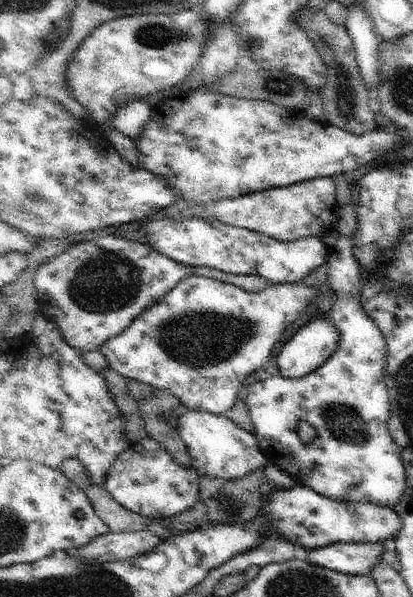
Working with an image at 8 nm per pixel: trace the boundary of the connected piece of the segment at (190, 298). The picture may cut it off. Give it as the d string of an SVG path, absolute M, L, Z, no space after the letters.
M193 276L188 280L180 283L165 299L158 303L153 309L146 311L137 321L127 330L123 335L108 341L103 346L103 353L108 357L108 361L111 362L111 368L125 377L141 380L145 383L153 385L157 389L168 389L168 391L174 396L180 398L181 403L187 405L189 409L194 410L207 410L210 412L218 413L219 415L228 415L232 407L239 402L239 393L243 389L244 385L249 385L252 381L252 376L257 369L262 369L267 366L267 361L270 361L271 355L273 355L273 347L275 343L281 339L281 335L285 333L287 327L293 325L293 321L299 319L301 311L311 303L315 301L317 297L318 286L301 285L301 283L292 284L272 284L269 287L257 293L248 293L244 289L240 289L237 285L224 283L203 276Z

